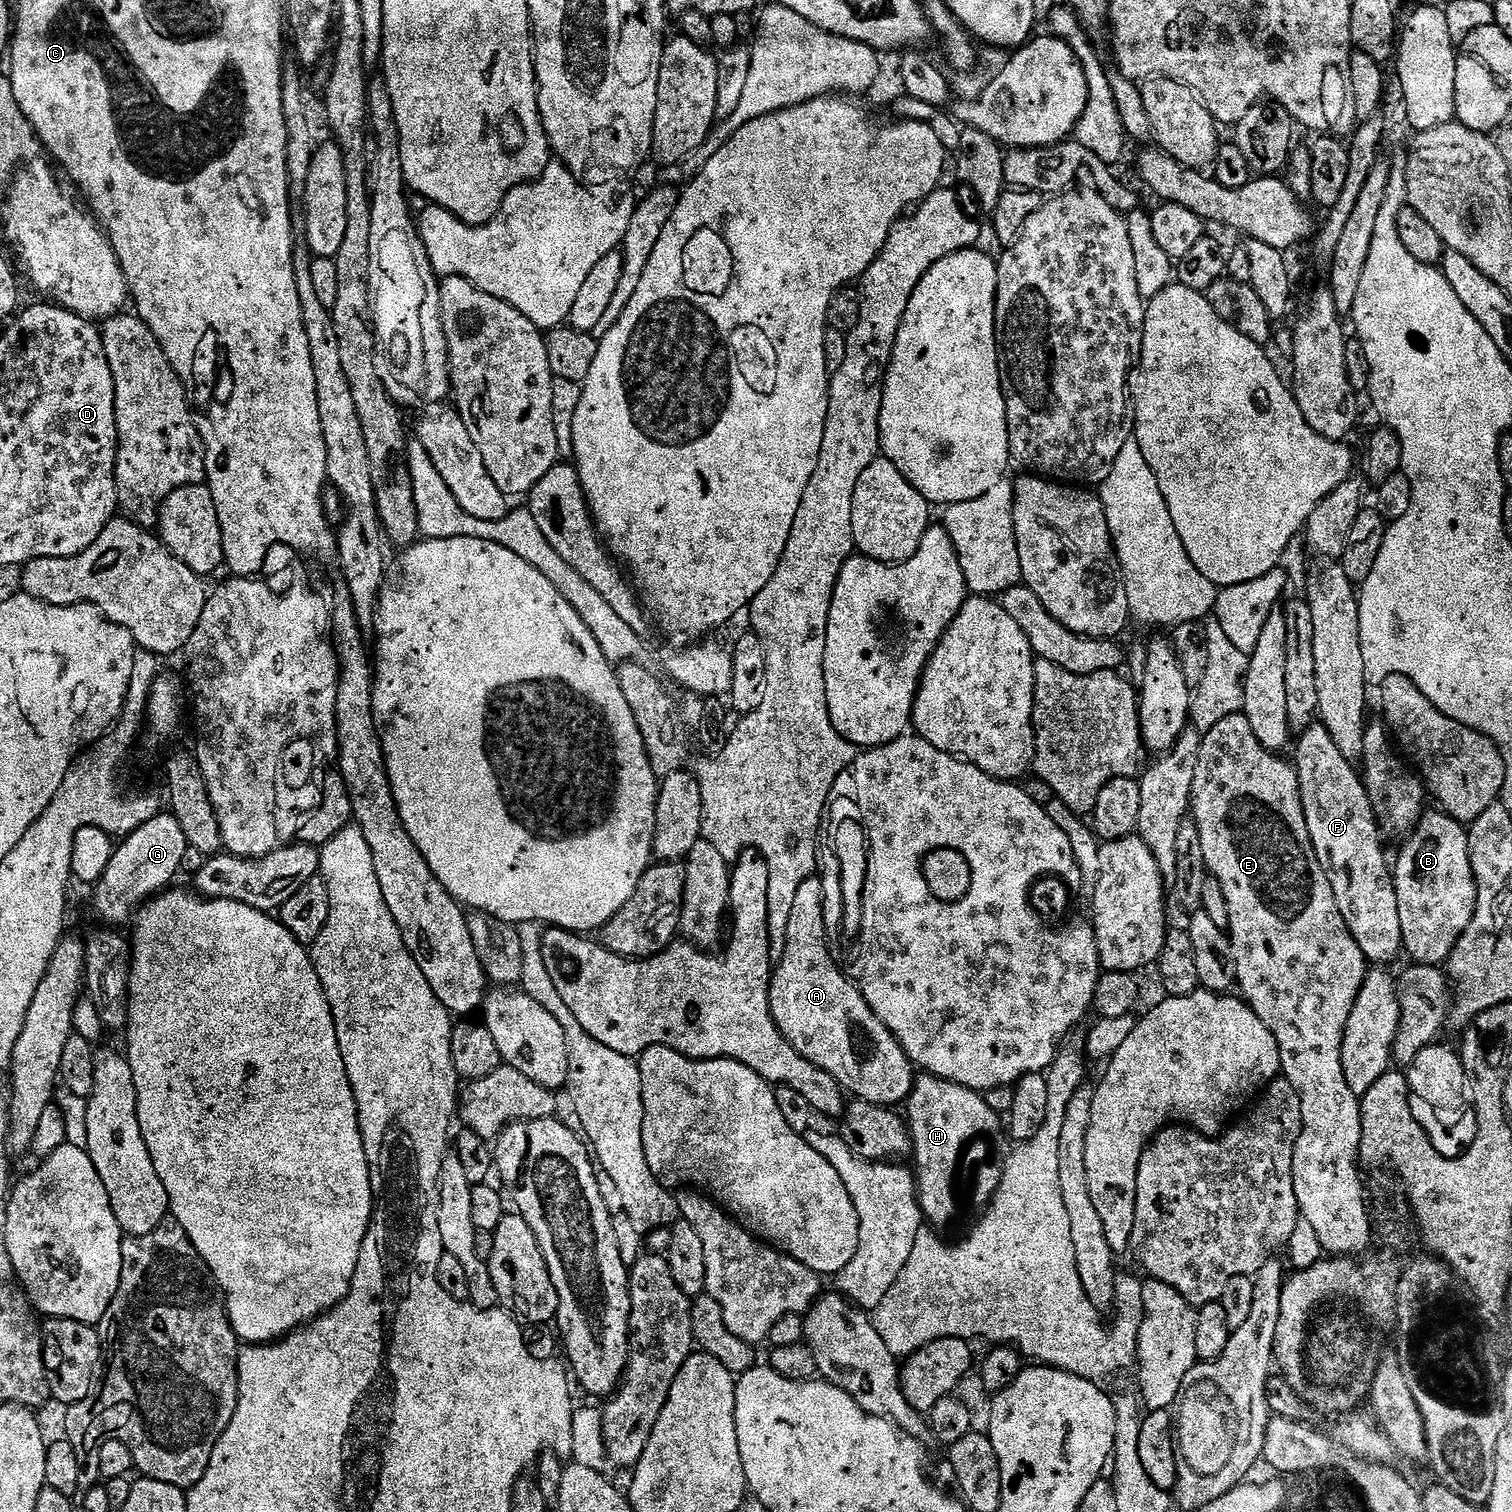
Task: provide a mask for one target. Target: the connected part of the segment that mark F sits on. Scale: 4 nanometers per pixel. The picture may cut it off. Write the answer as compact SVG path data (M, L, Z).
M1314 723L1310 725L1310 727L1307 728L1306 731L1299 733L1298 739L1300 740L1296 744L1296 757L1294 757L1294 763L1296 765L1296 773L1298 774L1298 782L1300 783L1300 793L1302 794L1302 806L1304 807L1304 813L1306 814L1306 826L1310 830L1310 842L1314 842L1314 854L1318 854L1318 862L1322 862L1322 870L1326 870L1326 878L1330 878L1330 890L1334 890L1334 898L1338 902L1338 910L1342 914L1342 918L1346 922L1346 926L1350 930L1350 934L1354 938L1354 942L1358 942L1358 946L1362 950L1362 954L1364 955L1365 961L1369 965L1372 966L1388 966L1388 963L1391 962L1392 959L1395 958L1396 955L1401 955L1404 943L1402 942L1402 921L1398 918L1398 894L1396 893L1396 881L1394 879L1394 872L1393 869L1390 867L1390 860L1387 860L1386 857L1384 857L1384 844L1382 841L1380 841L1380 836L1382 837L1382 829L1376 819L1376 812L1372 808L1372 800L1368 796L1368 790L1364 786L1364 781L1362 779L1361 773L1359 771L1356 772L1354 769L1353 761L1348 760L1345 758L1345 756L1342 754L1342 750L1338 750L1338 745L1334 743L1334 738L1330 738L1330 734L1326 730L1326 726L1322 723Z

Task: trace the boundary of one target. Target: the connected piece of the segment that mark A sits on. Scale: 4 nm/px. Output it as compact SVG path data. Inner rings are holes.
M819 875L806 878L794 898L785 953L772 974L770 1010L790 1046L802 1058L833 1076L845 1093L855 1099L900 1106L912 1093L912 1083L917 1077L912 1061L894 1034L886 1030L882 1018L870 1010L859 987L840 973L828 949L828 916L824 913L824 884Z

